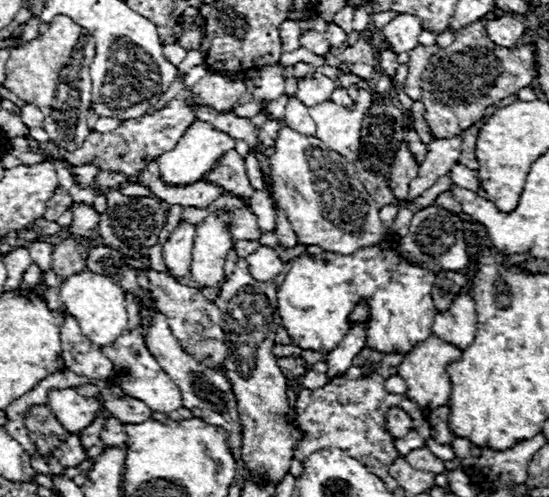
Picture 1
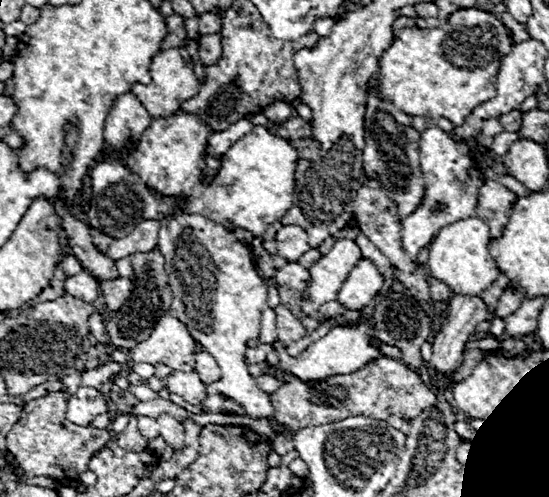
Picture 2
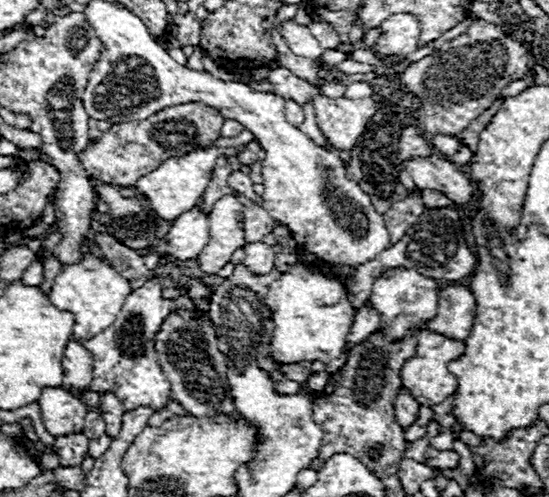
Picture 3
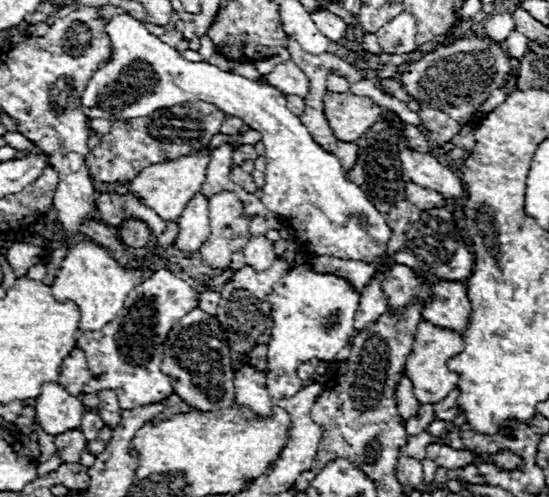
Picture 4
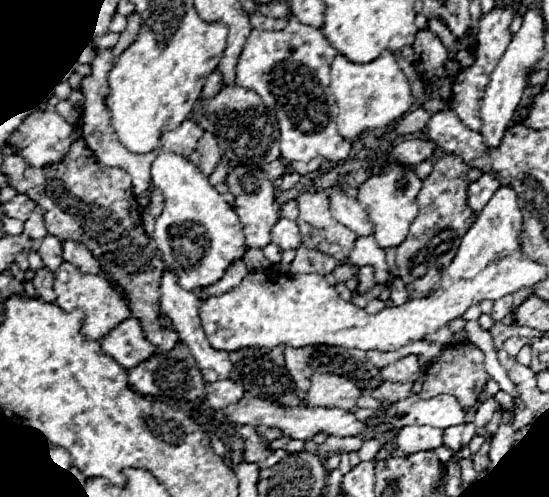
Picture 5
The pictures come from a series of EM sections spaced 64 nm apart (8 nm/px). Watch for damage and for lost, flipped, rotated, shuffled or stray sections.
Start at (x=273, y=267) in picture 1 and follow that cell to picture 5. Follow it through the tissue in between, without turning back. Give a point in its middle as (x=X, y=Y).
(x=284, y=234)

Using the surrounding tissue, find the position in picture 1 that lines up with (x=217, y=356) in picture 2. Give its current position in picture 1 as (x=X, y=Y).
(x=292, y=126)

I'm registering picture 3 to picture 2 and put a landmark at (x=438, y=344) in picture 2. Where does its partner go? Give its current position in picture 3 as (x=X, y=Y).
(x=87, y=213)

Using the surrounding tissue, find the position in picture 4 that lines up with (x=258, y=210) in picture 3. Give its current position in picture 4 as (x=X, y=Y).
(x=257, y=207)

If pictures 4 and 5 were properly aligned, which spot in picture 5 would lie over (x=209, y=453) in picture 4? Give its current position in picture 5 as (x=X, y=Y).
(x=161, y=66)

